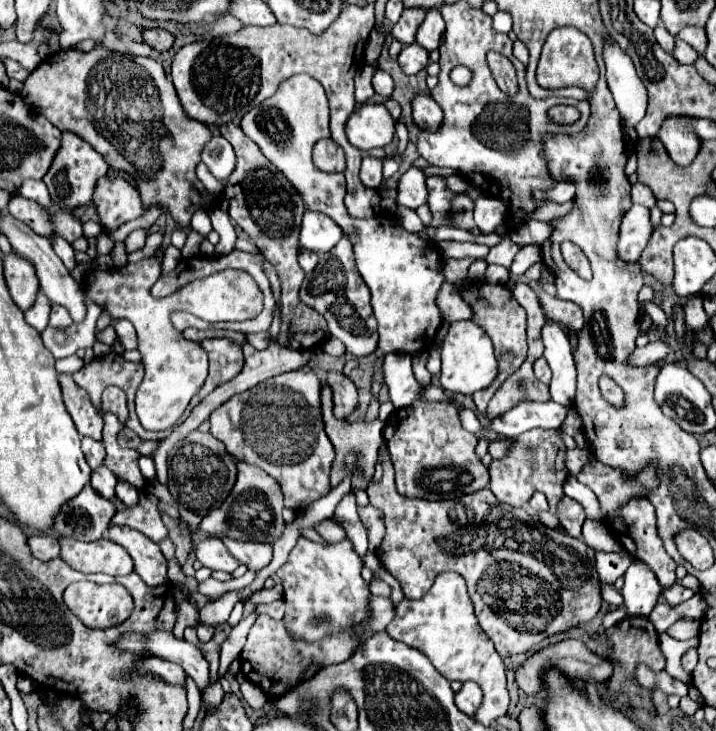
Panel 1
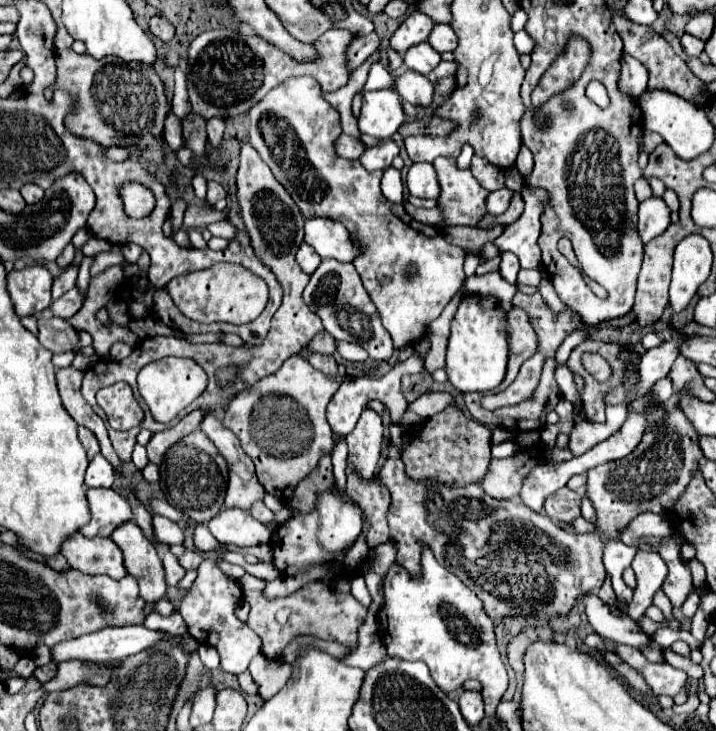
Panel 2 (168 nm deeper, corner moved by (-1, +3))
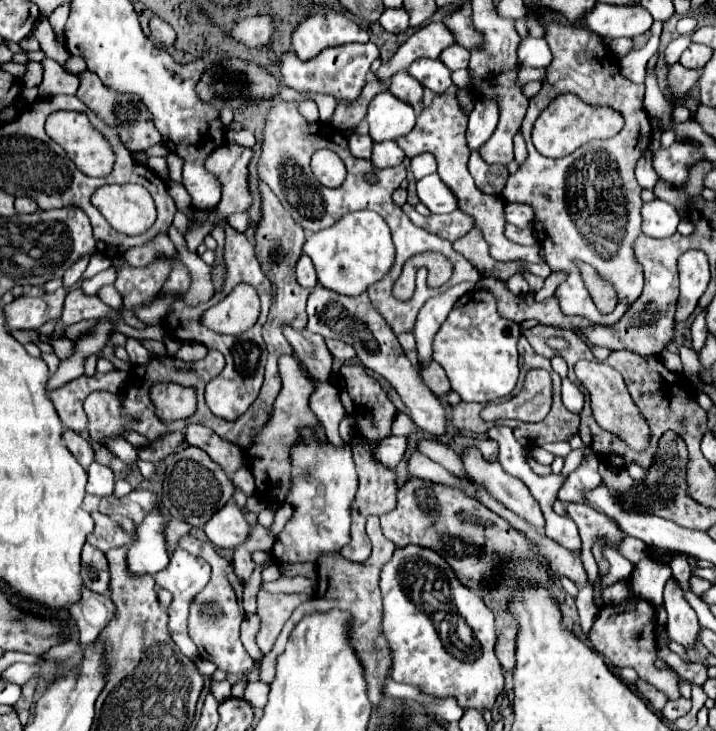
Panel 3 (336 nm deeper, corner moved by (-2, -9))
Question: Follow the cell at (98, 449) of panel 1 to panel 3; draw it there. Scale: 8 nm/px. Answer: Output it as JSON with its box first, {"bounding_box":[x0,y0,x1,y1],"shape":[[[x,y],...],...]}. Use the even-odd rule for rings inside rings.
{"bounding_box":[62,430,94,468],"shape":[[[64,430],[62,438],[66,442],[66,448],[72,452],[72,456],[86,468],[92,464],[94,460],[94,450],[90,446],[90,442],[86,438],[82,438],[78,432],[74,430]]]}

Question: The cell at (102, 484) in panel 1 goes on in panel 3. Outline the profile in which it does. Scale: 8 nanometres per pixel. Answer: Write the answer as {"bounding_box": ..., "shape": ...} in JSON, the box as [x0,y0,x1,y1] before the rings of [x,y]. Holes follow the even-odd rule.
{"bounding_box":[86,462,114,496],"shape":[[[92,462],[88,468],[86,492],[96,496],[110,496],[114,492],[114,472],[108,466]]]}

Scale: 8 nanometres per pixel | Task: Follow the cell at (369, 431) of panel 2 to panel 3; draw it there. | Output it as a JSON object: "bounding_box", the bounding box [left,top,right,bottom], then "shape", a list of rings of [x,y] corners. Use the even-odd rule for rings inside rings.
{"bounding_box":[378,436,408,468],"shape":[[[390,436],[390,438],[386,438],[386,444],[382,444],[382,448],[378,448],[378,460],[382,460],[382,464],[386,464],[386,468],[396,468],[396,464],[404,458],[406,450],[408,450],[408,438]]]}

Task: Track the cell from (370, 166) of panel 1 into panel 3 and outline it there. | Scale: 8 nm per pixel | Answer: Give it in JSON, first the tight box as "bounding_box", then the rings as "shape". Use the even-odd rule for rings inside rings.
{"bounding_box":[372,140,406,168],"shape":[[[386,140],[386,142],[376,142],[374,144],[372,162],[374,162],[376,168],[388,168],[388,166],[402,164],[404,158],[406,158],[404,150],[394,140]]]}

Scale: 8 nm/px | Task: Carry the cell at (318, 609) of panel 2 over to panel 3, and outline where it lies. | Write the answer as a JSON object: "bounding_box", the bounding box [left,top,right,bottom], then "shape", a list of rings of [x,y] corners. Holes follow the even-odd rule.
{"bounding_box":[258,590,306,654],"shape":[[[266,590],[258,592],[258,616],[260,616],[260,632],[258,632],[258,648],[268,654],[278,638],[282,626],[294,612],[294,608],[306,602],[306,594],[270,594]]]}

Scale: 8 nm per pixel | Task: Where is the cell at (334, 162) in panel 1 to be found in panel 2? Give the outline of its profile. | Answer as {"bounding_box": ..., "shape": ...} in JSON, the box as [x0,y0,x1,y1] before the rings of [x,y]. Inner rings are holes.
{"bounding_box":[335,134,365,160],"shape":[[[341,134],[341,136],[335,140],[335,152],[337,152],[339,158],[357,160],[363,150],[365,150],[365,146],[363,146],[357,138],[351,138],[351,136]]]}

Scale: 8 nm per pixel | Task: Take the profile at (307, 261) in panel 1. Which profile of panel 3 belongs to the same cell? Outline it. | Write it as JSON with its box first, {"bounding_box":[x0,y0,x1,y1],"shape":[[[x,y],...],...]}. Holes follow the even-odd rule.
{"bounding_box":[296,254,316,290],"shape":[[[304,254],[298,264],[296,264],[296,278],[298,278],[298,284],[312,290],[316,286],[316,272],[314,272],[314,264],[312,260]]]}

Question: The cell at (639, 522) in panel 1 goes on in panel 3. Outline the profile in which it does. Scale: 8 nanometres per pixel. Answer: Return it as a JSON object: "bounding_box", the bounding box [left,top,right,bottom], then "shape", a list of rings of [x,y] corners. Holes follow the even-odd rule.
{"bounding_box":[664,580,700,648],"shape":[[[670,580],[664,588],[664,608],[668,612],[668,624],[666,624],[668,636],[674,642],[682,644],[684,648],[694,648],[700,634],[698,616],[692,610],[692,606],[684,600],[674,580]]]}

